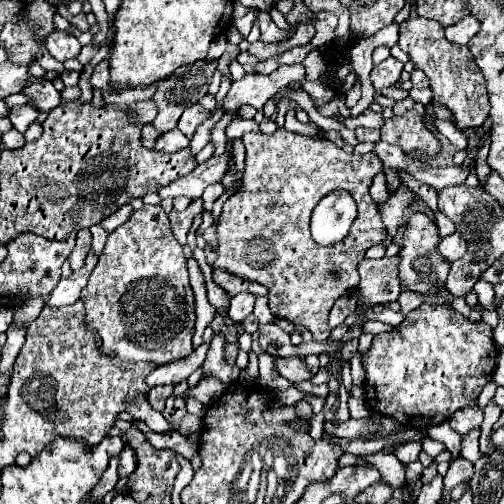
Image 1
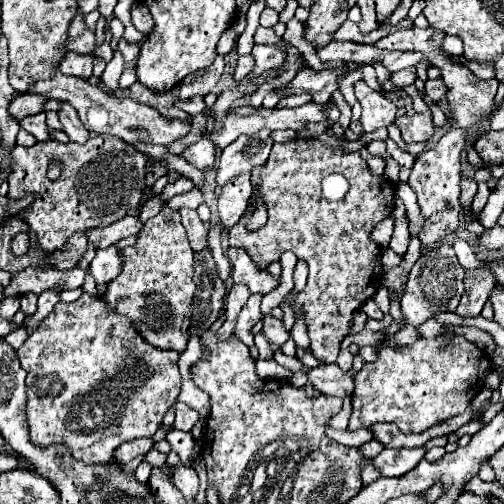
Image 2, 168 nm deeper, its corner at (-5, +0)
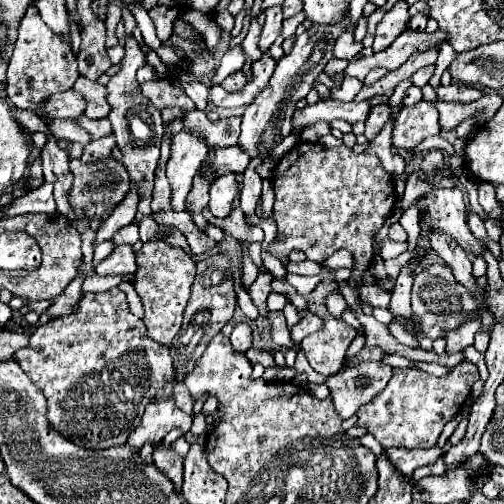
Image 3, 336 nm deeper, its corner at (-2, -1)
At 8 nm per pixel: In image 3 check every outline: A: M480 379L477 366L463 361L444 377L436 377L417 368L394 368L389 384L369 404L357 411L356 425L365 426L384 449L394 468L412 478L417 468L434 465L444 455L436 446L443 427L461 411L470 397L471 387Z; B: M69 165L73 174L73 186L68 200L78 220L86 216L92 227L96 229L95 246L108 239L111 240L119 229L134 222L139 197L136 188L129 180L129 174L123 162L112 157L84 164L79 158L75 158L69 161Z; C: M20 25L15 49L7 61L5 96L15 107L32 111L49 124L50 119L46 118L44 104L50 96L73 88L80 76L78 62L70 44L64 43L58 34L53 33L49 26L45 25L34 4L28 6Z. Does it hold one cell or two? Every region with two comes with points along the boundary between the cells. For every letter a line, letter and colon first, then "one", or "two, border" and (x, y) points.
A: two, border (435, 446), (410, 449), (392, 446), (384, 450)
B: two, border (133, 187), (124, 195), (97, 229)
C: one

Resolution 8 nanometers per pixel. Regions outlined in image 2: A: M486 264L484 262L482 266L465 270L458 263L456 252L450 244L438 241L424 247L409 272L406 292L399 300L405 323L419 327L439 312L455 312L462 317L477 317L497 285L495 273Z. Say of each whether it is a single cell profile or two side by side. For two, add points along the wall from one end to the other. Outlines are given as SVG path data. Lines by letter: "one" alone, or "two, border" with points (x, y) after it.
A: two, border (465, 270), (462, 281), (463, 291), (455, 311)

